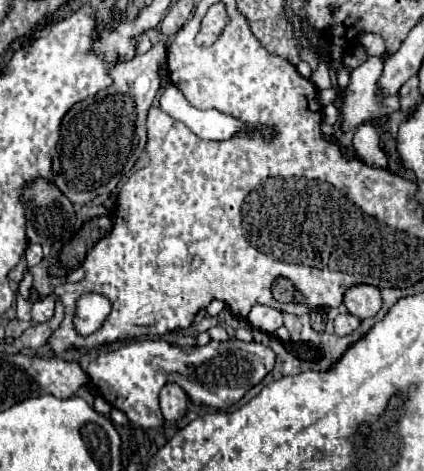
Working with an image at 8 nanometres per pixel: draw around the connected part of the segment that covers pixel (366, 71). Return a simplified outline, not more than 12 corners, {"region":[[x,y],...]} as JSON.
{"region":[[387,55],[351,71],[343,103],[343,131],[399,109],[379,79]]}

